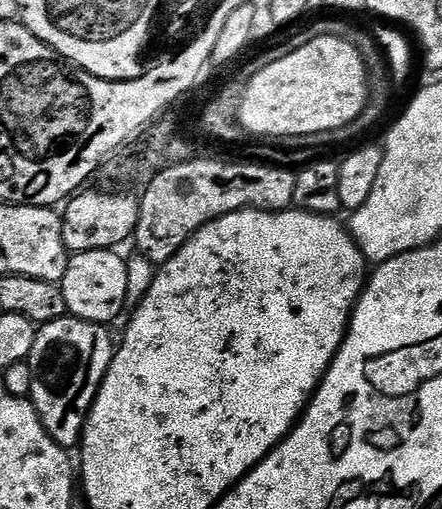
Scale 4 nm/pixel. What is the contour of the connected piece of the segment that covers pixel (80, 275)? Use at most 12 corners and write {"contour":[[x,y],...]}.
{"contour":[[71,256],[67,314],[109,326],[127,308],[127,258]]}

